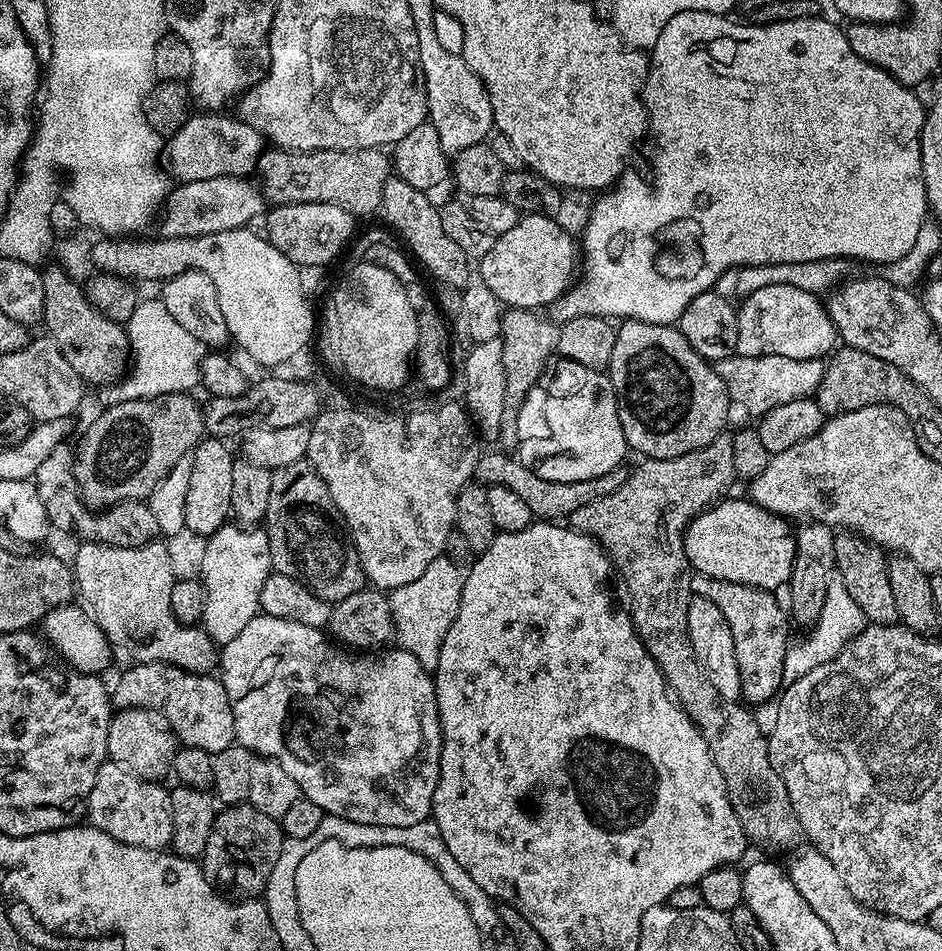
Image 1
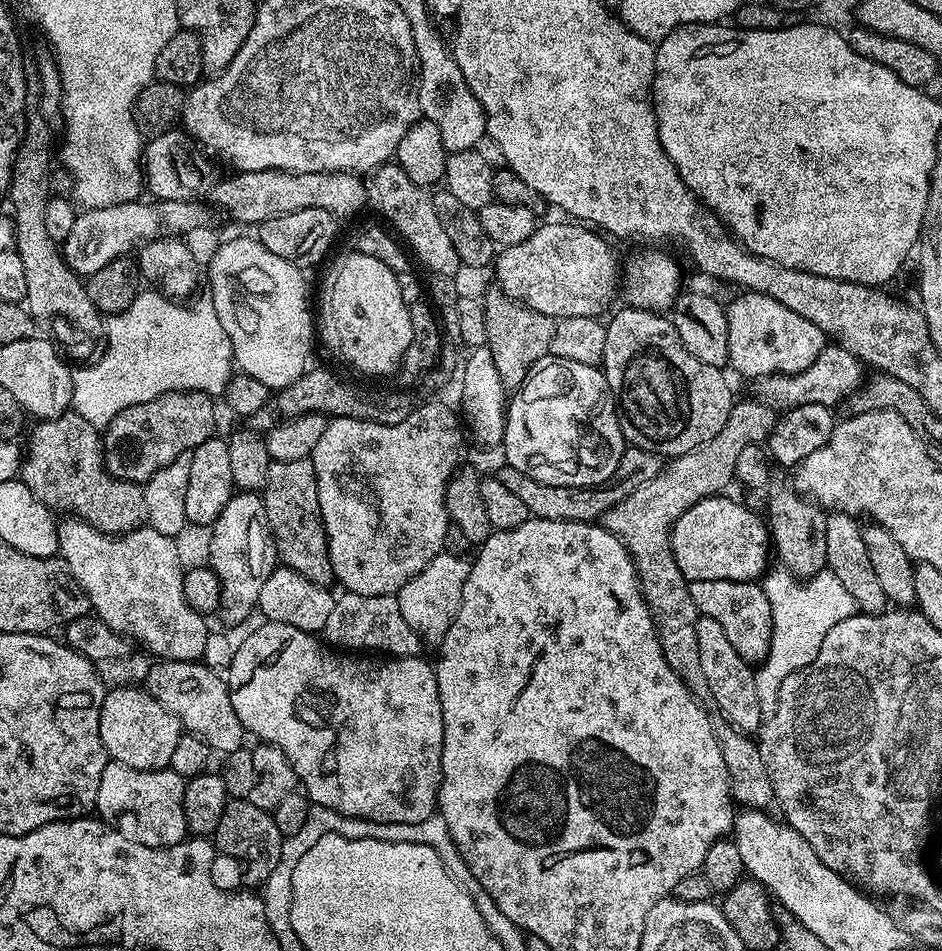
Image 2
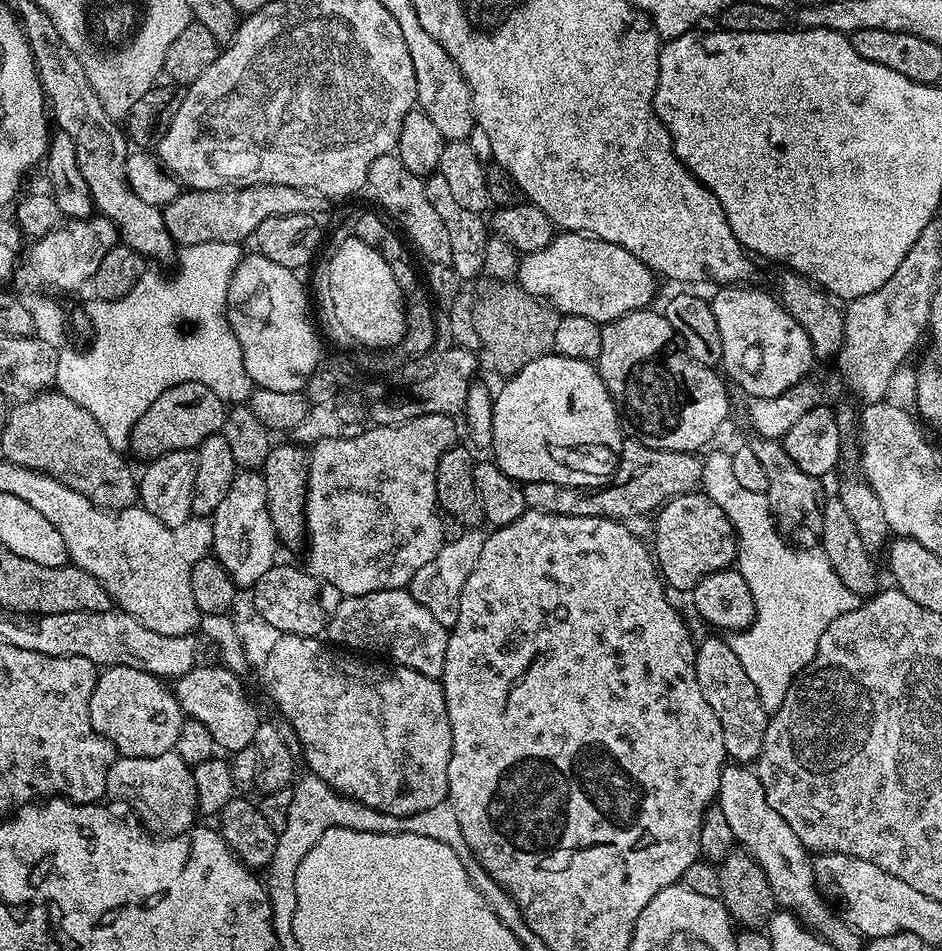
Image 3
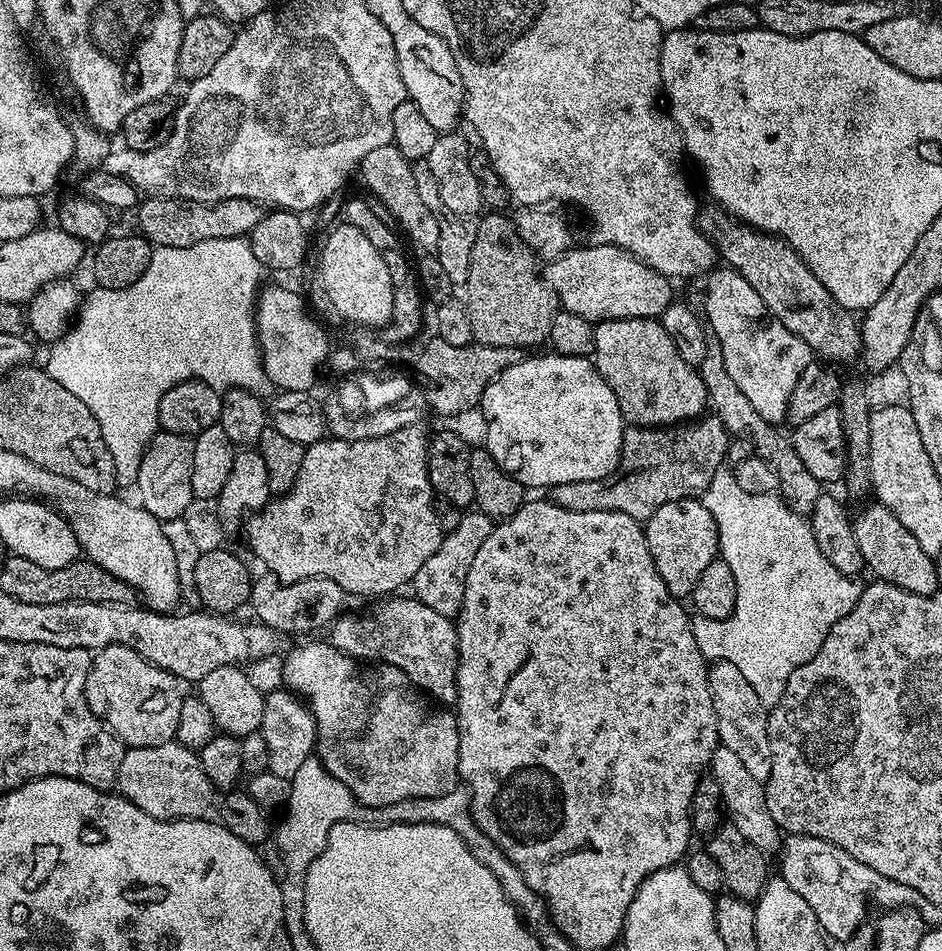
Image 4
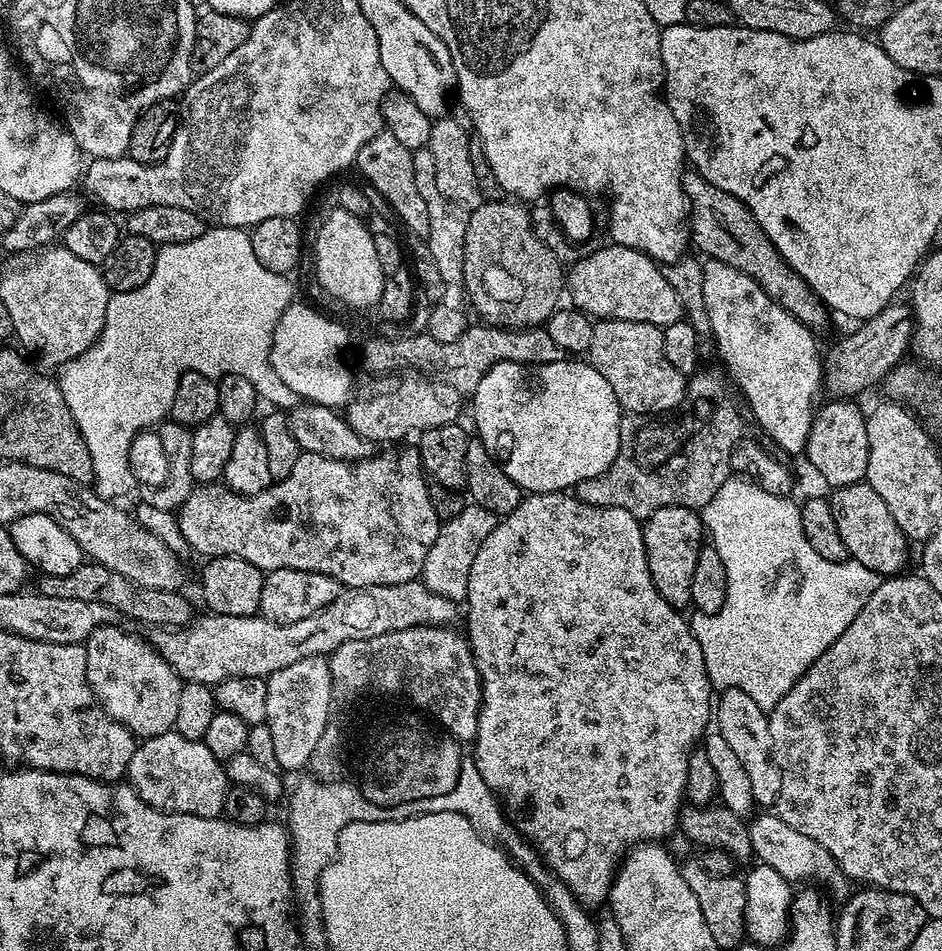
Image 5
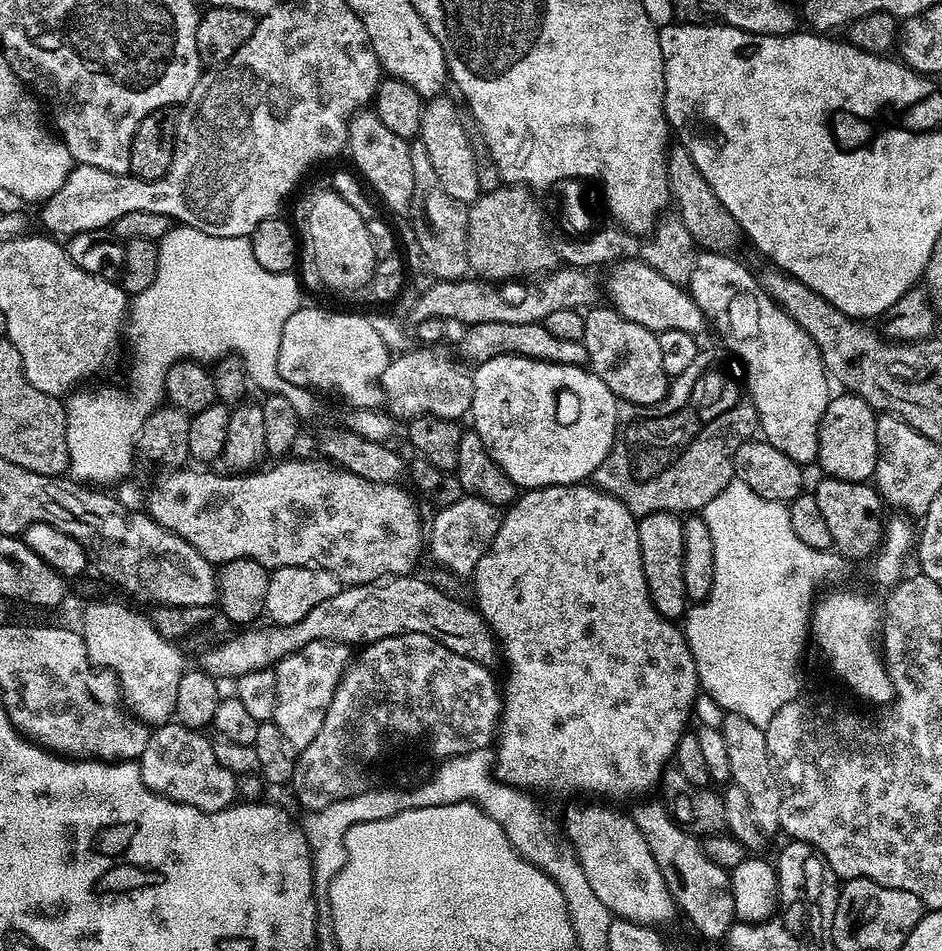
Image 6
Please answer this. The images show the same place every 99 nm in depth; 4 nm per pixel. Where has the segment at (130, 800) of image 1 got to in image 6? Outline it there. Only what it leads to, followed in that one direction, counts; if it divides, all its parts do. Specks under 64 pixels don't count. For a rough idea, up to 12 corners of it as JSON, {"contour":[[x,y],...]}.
{"contour":[[161,724],[138,763],[150,790],[203,812],[231,808],[236,775],[212,740]]}

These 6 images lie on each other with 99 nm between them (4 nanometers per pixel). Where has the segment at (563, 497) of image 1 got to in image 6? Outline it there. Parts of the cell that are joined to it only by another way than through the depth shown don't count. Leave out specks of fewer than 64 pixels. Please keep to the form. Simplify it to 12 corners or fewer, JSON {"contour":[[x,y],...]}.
{"contour":[[705,347],[657,404],[616,409],[595,487],[633,516],[696,514],[758,417]]}

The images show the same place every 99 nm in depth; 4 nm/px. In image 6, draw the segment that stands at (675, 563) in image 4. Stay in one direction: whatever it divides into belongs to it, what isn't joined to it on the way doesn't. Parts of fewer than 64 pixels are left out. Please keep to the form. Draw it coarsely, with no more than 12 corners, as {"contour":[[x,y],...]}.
{"contour":[[639,517],[638,546],[658,614],[690,607],[682,582],[684,520]]}

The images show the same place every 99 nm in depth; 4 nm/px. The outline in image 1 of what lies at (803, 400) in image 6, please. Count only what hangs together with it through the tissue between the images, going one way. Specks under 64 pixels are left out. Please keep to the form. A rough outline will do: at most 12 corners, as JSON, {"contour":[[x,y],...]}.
{"contour":[[785,284],[739,301],[737,356],[819,360],[825,301]]}

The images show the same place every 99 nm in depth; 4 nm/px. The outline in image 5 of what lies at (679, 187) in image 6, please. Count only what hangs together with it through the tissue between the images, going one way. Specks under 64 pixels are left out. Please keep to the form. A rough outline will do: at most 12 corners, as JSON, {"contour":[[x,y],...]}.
{"contour":[[701,172],[680,181],[697,253],[752,276],[808,328],[829,309],[754,214]]}

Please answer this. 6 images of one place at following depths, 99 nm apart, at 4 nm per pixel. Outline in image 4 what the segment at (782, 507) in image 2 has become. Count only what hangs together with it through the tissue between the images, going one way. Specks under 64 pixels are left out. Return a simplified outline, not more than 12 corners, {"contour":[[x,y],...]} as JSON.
{"contour":[[711,329],[698,366],[714,414],[778,474],[789,508],[822,495],[791,439],[762,418],[726,370]]}

